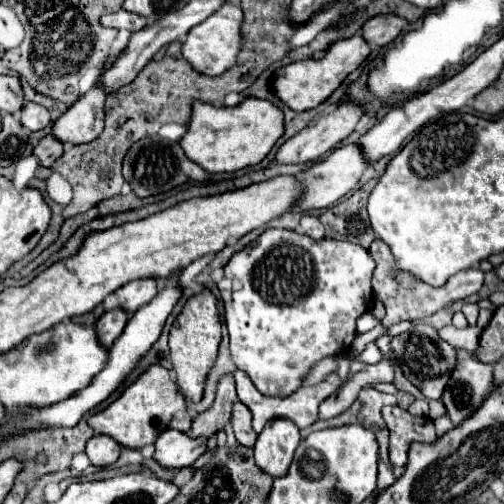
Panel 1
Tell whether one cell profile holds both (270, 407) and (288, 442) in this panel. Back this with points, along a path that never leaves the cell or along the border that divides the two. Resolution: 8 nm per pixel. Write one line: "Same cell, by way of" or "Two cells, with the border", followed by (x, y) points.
Two cells, with the border (257, 433), (262, 432), (264, 426), (268, 422), (271, 422), (276, 418), (285, 418), (291, 420), (301, 430)

